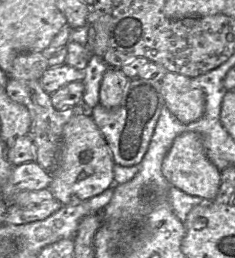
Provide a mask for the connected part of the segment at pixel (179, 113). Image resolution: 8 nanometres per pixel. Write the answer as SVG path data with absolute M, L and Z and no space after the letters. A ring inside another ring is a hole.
M168 71L160 82L165 105L180 122L195 122L204 115L205 93L191 88L191 77Z

